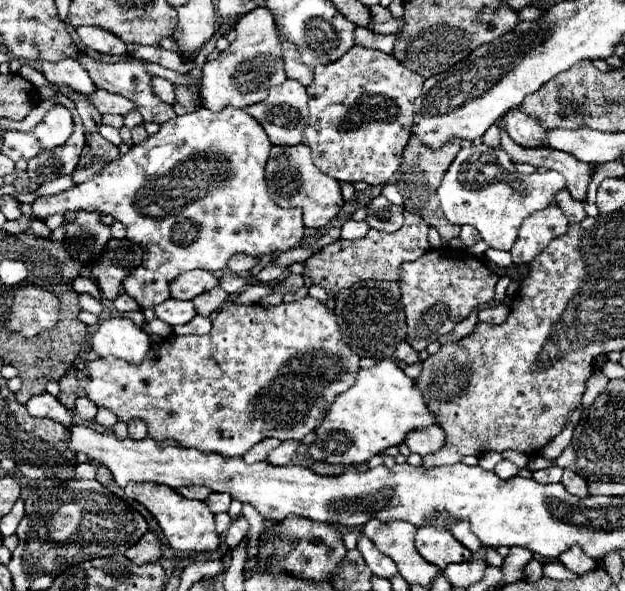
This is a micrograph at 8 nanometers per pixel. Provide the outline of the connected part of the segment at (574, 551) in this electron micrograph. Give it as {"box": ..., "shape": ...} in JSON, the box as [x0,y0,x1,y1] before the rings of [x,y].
{"box":[559,546,597,574],"shape":[[[571,546],[565,552],[561,552],[559,562],[575,574],[585,574],[585,572],[591,572],[593,568],[597,568],[595,560],[585,556],[585,552],[579,546]]]}

